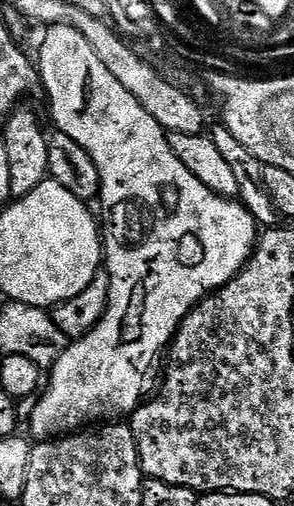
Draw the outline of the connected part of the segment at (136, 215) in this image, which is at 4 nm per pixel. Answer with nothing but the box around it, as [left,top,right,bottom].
[28,24,260,443]

